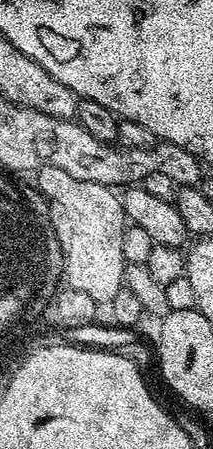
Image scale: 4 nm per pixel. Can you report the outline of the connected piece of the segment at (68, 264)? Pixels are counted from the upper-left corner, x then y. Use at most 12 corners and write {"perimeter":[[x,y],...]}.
{"perimeter":[[39,169],[65,284],[124,288],[128,224],[109,185]]}

